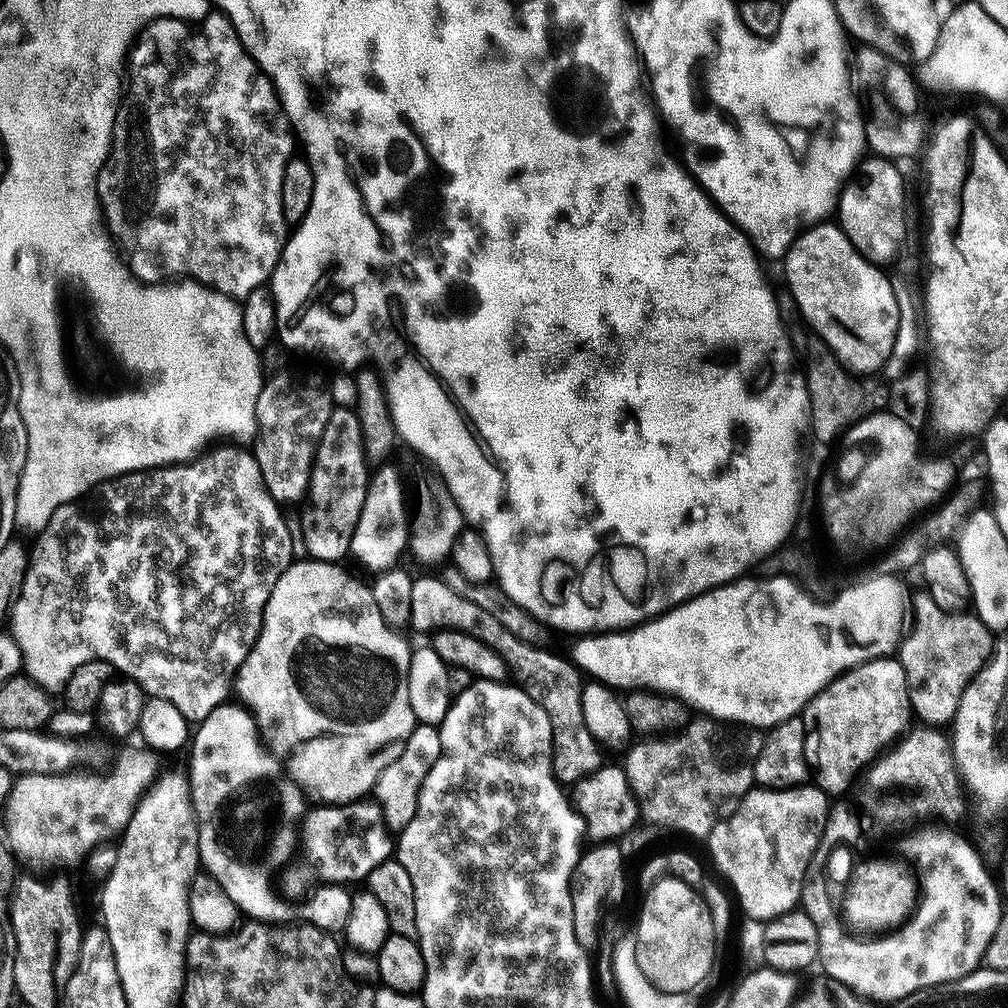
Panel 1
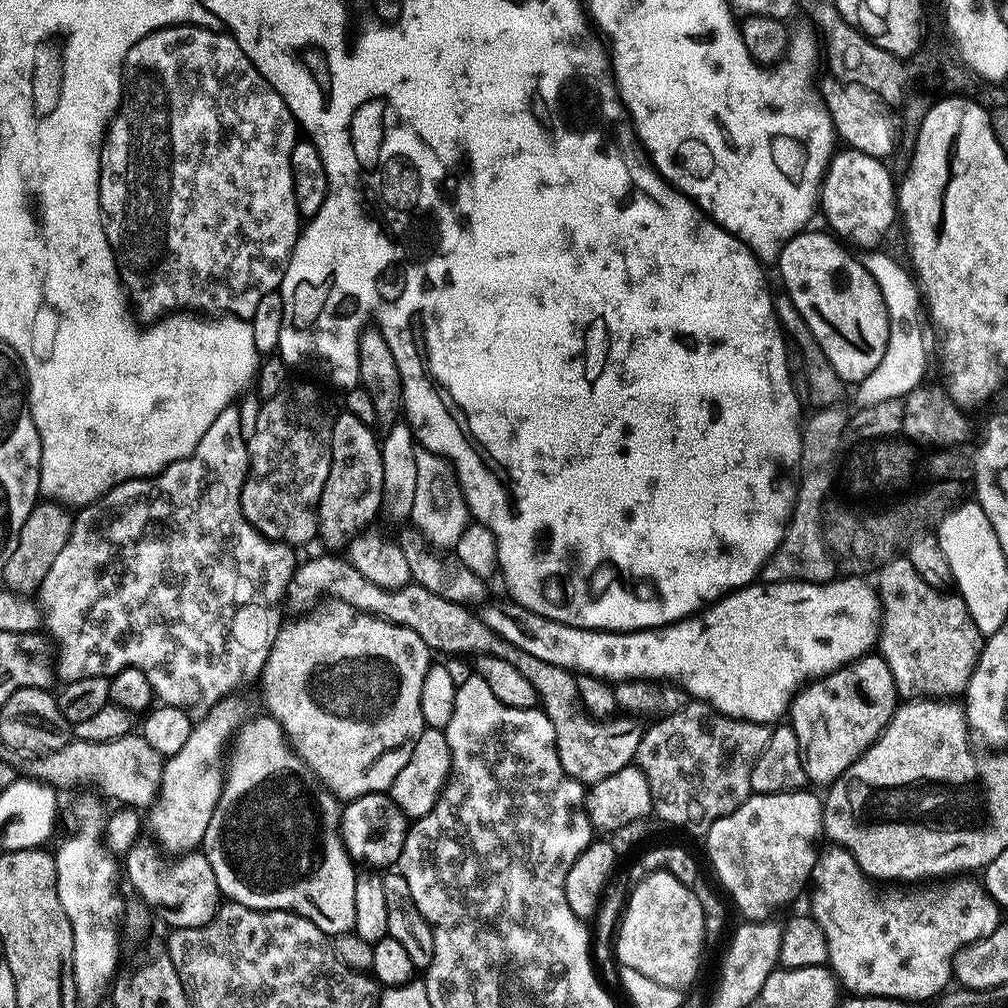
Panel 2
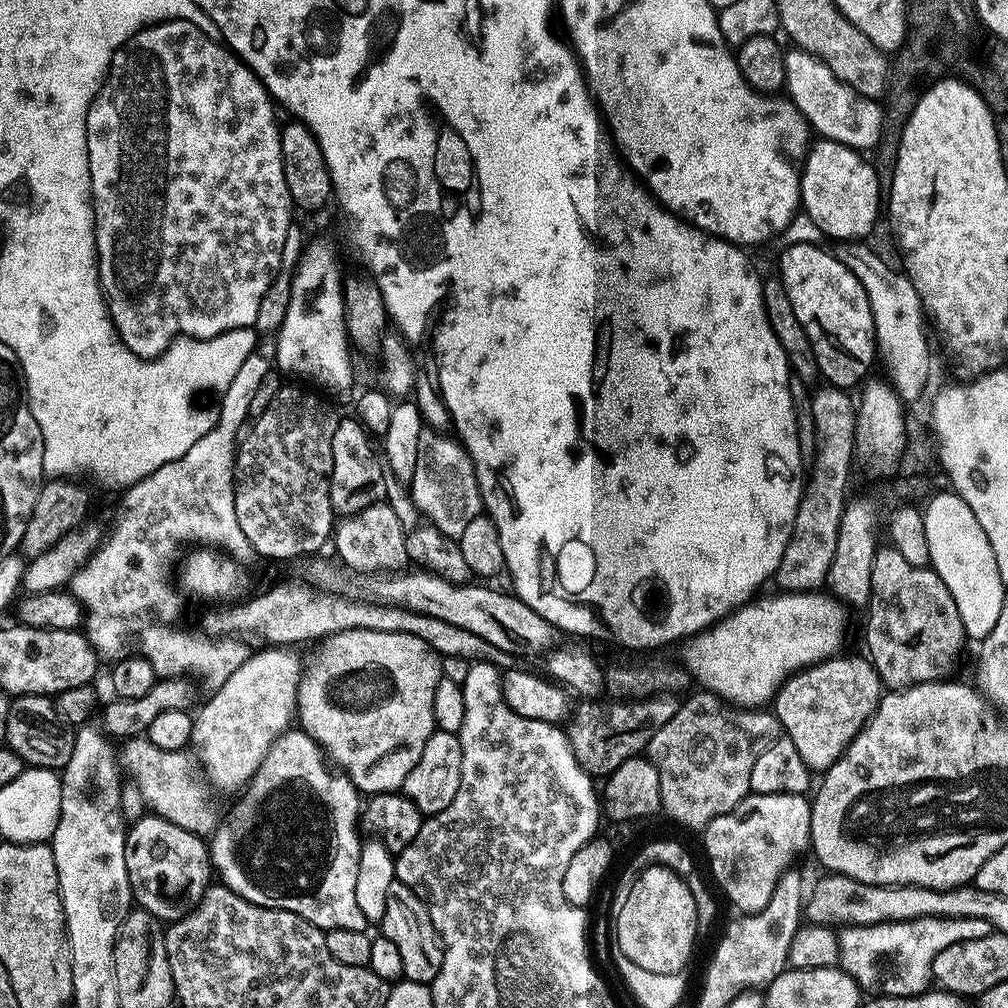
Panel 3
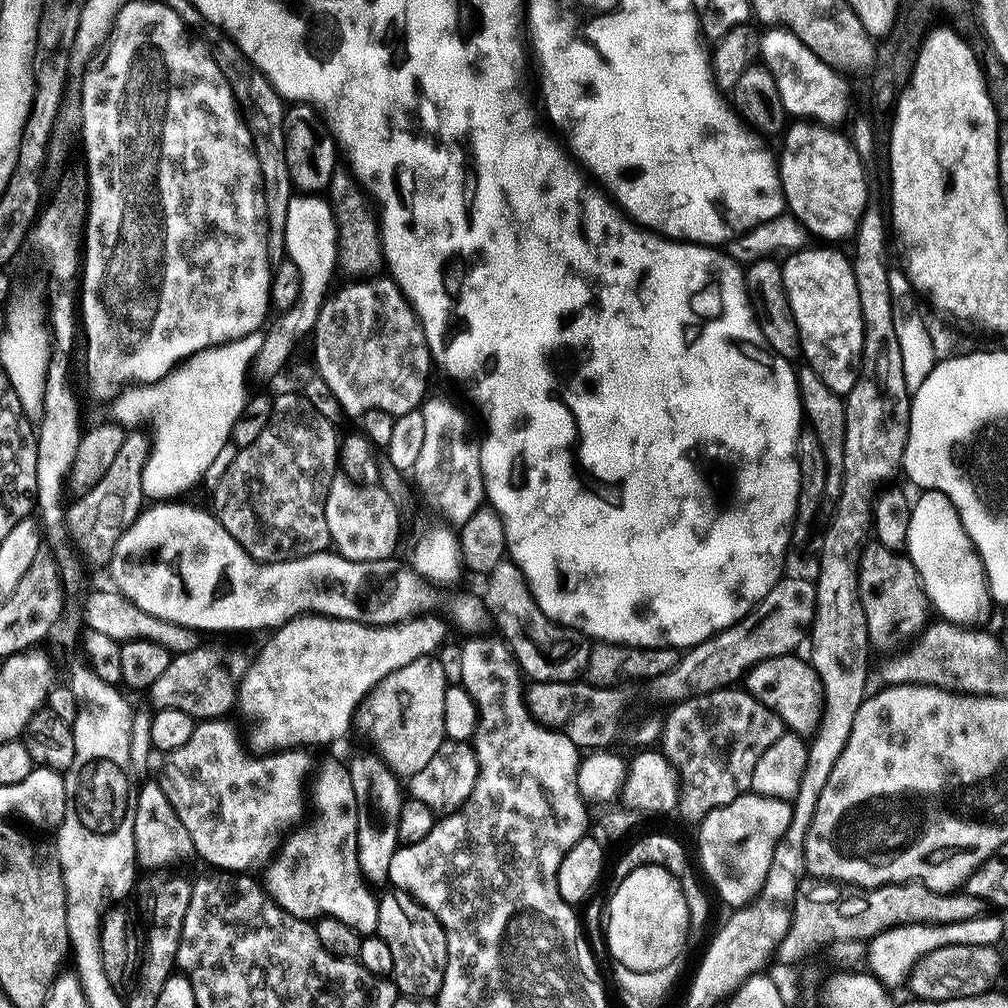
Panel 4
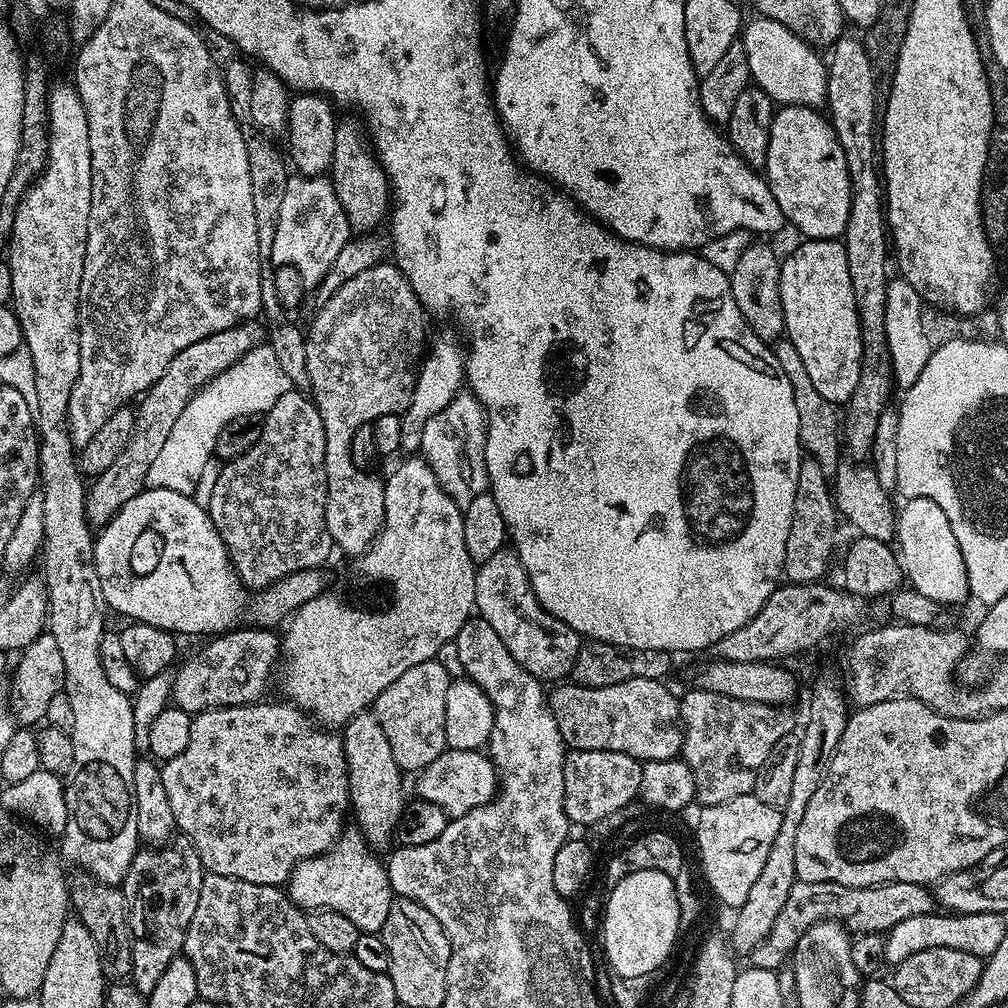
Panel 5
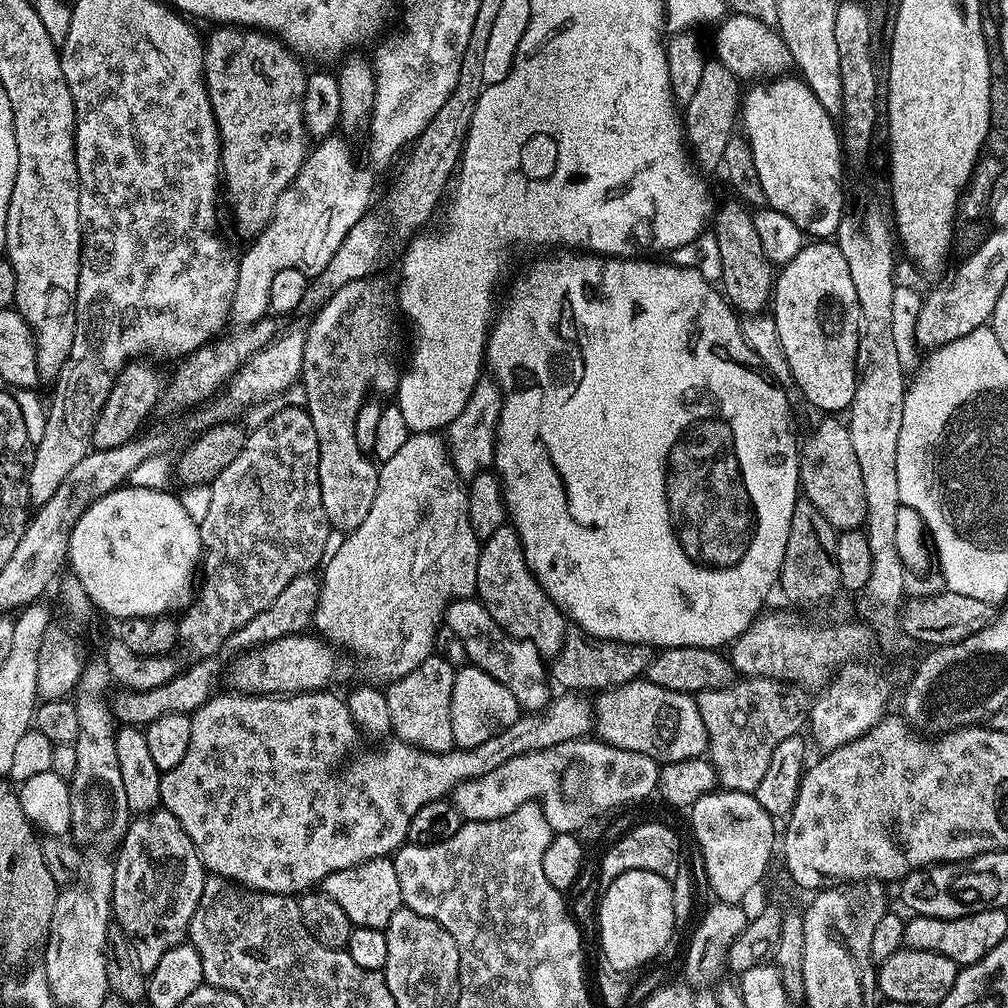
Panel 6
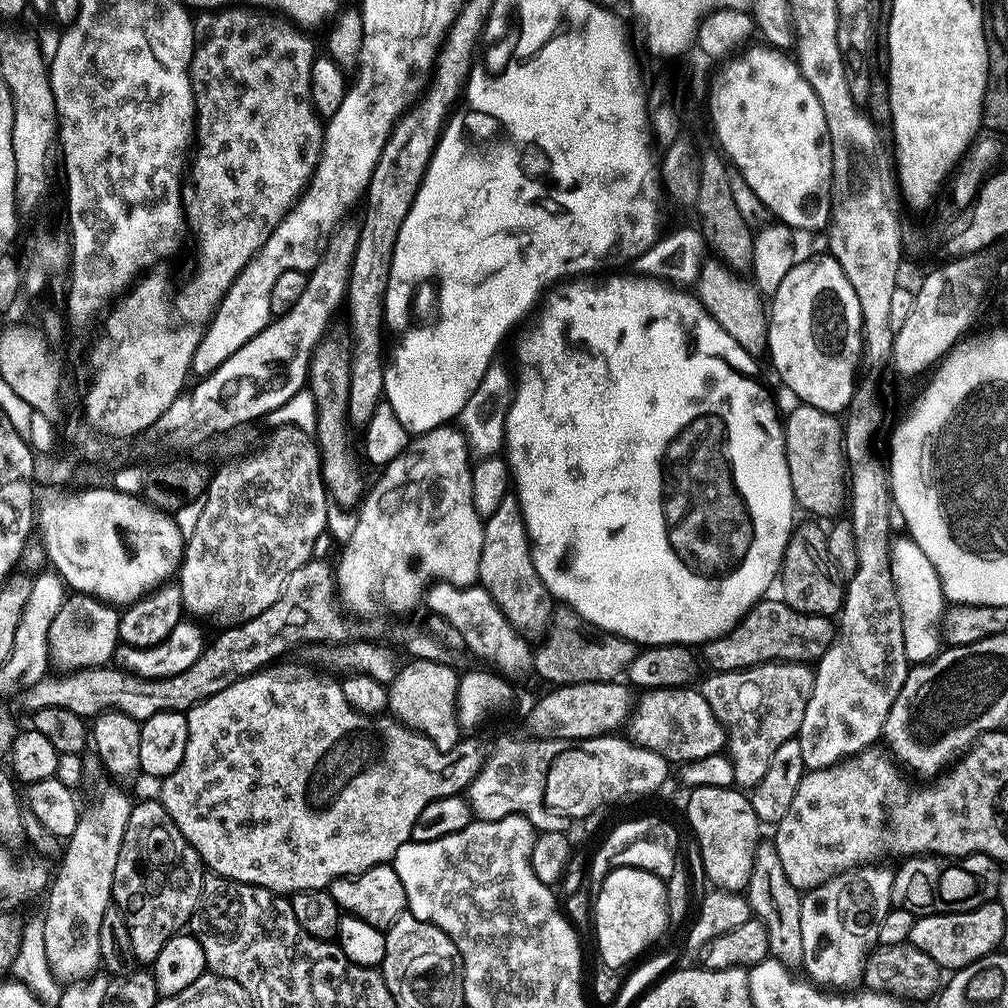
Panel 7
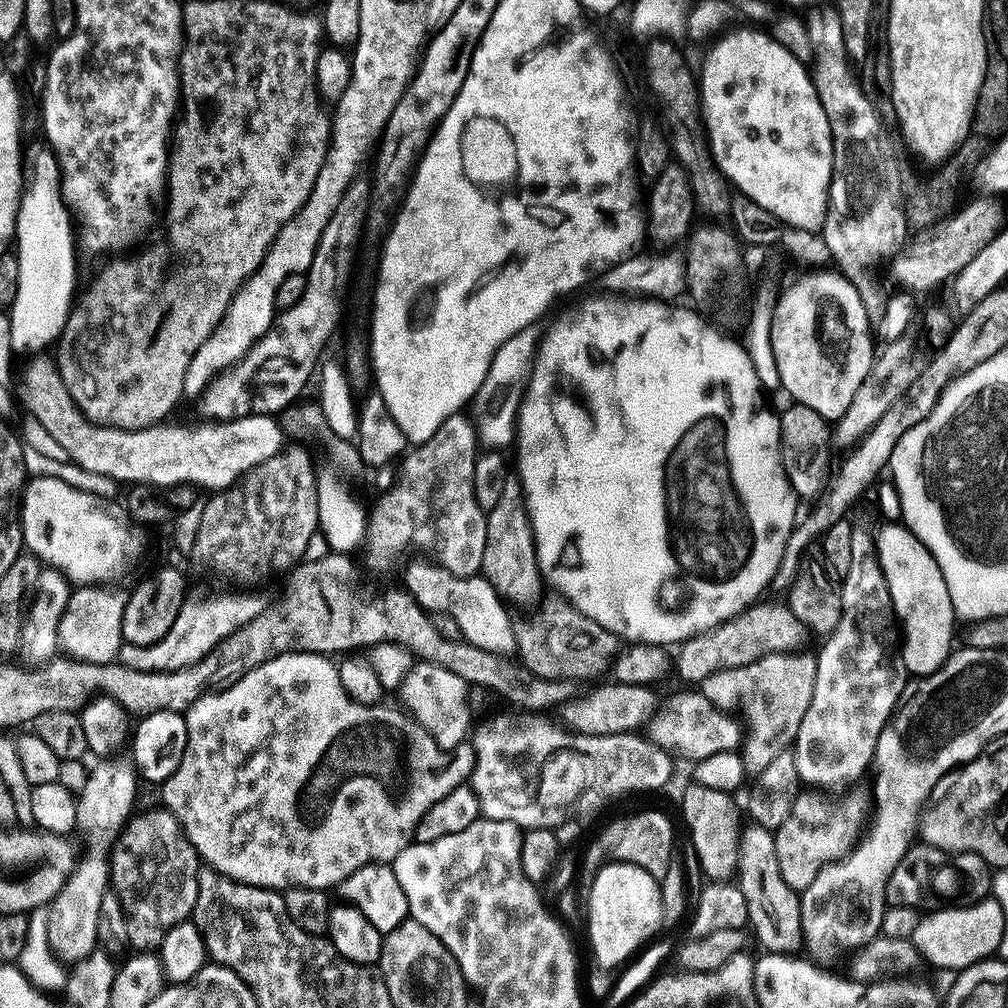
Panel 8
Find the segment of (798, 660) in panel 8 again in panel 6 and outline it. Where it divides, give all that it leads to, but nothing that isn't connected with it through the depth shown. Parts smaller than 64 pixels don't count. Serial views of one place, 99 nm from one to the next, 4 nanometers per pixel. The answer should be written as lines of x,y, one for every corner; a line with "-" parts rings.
761,676
737,679
728,688
711,688
705,692
697,692
694,699
698,714
702,716
702,726
708,735
707,759
712,761
719,787
729,792
755,793
758,782
762,782
766,775
766,766
770,763
770,754
774,754
774,746
797,735
810,716
809,693
793,684

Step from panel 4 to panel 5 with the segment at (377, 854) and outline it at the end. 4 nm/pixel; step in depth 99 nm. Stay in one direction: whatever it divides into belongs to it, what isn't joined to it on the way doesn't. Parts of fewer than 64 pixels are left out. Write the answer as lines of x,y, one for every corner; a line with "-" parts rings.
365,710
354,714
342,728
344,757
348,763
348,796
350,812
356,815
355,827
365,842
373,849
380,850
387,840
396,835
396,824
404,813
406,795
402,769
394,762
390,742
386,742
386,730
378,722
375,711

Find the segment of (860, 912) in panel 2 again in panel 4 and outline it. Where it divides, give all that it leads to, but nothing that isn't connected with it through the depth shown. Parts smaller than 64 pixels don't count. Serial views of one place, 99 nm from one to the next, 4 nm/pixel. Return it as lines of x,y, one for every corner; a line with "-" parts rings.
985,914
976,916
966,922
954,922
953,924
907,924
886,930
878,934
872,940
867,941
868,958
866,968
875,976
885,988
895,990
903,985
908,976
914,970
914,966
930,950
938,950
942,946
951,944
965,944
966,946
982,946
990,944
999,945
1004,936
1004,924
996,916

